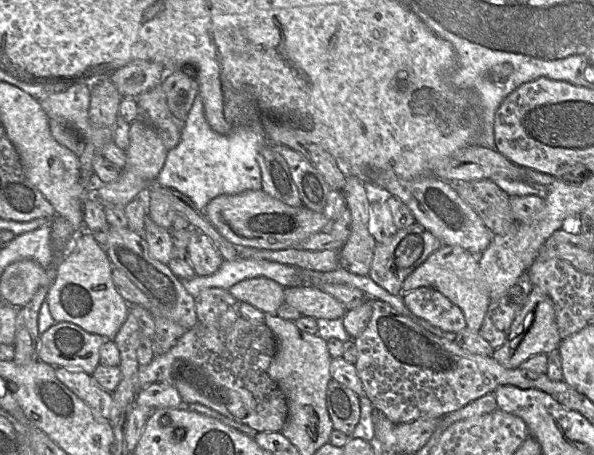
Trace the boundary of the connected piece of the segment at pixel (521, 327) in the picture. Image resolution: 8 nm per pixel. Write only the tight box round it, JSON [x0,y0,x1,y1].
[491,287,561,369]

